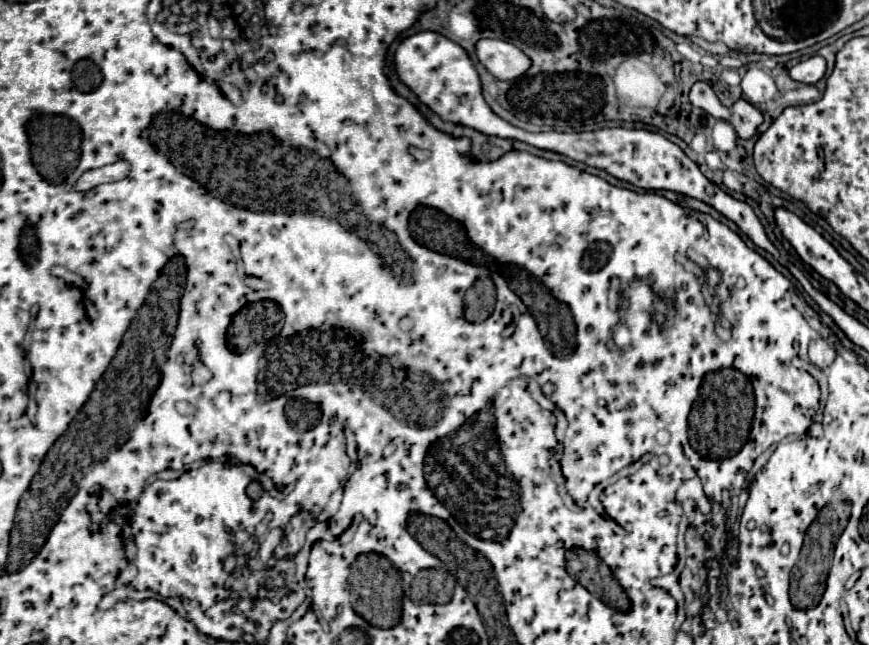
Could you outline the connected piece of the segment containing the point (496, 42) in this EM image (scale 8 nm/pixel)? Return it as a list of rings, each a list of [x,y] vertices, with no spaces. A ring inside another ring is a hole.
[[[481,39],[477,43],[477,57],[485,69],[501,81],[517,79],[531,67],[529,57],[519,47],[501,39]]]

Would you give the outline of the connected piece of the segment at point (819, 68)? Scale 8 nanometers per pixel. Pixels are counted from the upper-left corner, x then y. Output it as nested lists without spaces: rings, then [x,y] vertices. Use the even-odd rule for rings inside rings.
[[[815,55],[815,57],[809,57],[809,59],[801,61],[801,63],[797,63],[795,67],[791,67],[789,75],[791,75],[793,81],[813,85],[813,83],[817,83],[825,75],[825,69],[827,69],[825,59]]]

